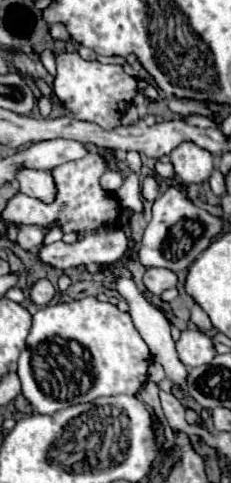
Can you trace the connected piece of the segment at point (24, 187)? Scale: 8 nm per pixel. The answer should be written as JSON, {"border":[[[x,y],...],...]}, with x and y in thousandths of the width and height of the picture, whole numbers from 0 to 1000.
{"border":[[[104,346],[95,354],[78,354],[69,371],[87,379],[95,400],[113,400],[130,408],[165,408],[165,412],[182,412],[199,420],[234,416],[242,387],[234,387],[225,362],[208,354],[165,354],[165,350]]]}

